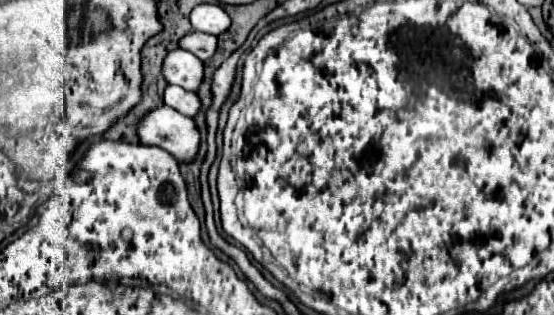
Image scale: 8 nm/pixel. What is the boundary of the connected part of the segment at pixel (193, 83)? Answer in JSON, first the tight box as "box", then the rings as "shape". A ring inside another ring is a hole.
{"box":[162,49,204,91],"shape":[[[174,49],[164,57],[162,75],[172,85],[180,85],[186,91],[196,91],[202,83],[204,69],[196,55],[190,55],[190,51],[184,49]]]}

